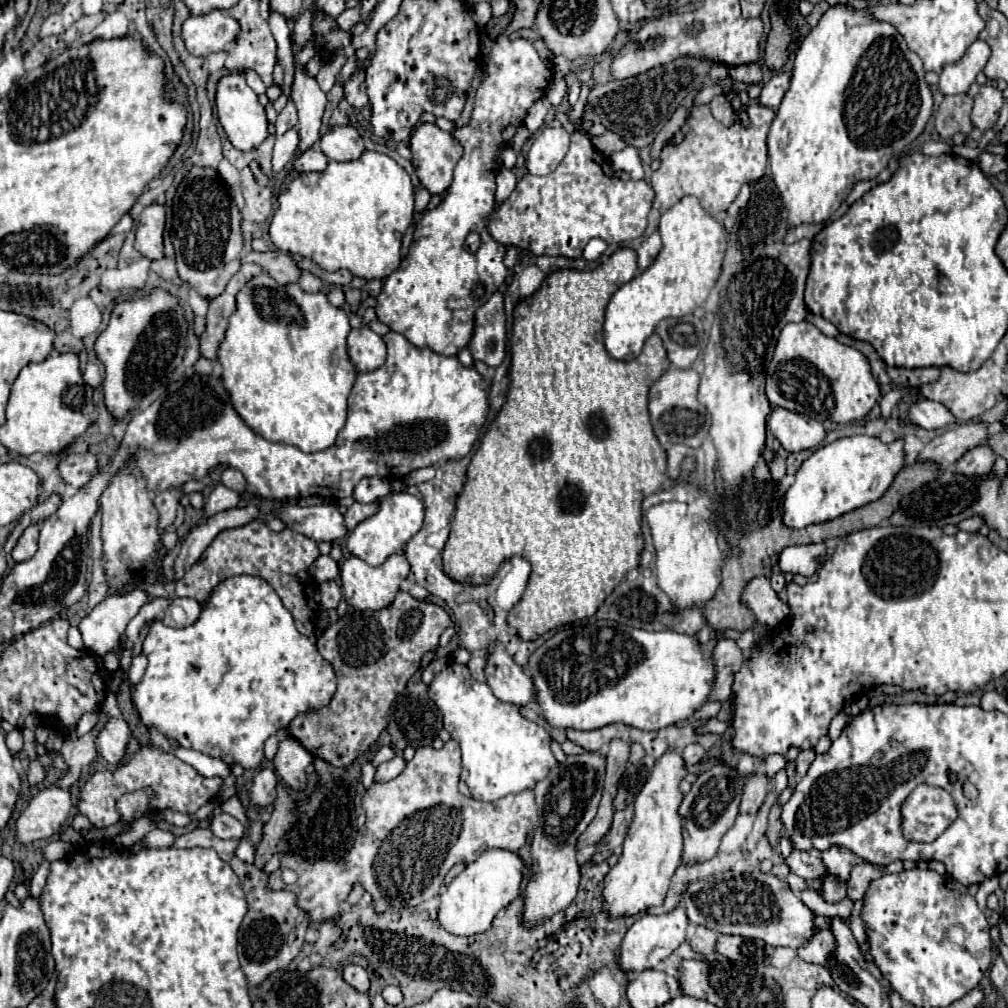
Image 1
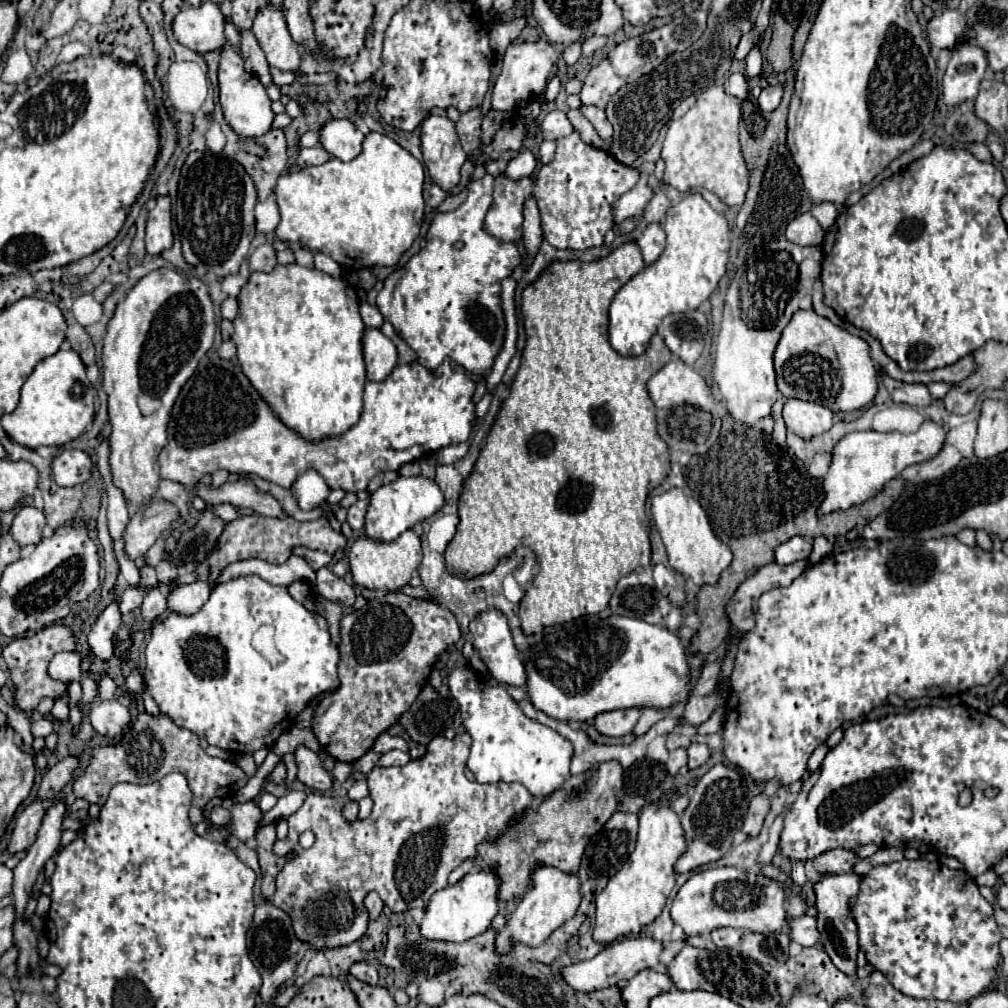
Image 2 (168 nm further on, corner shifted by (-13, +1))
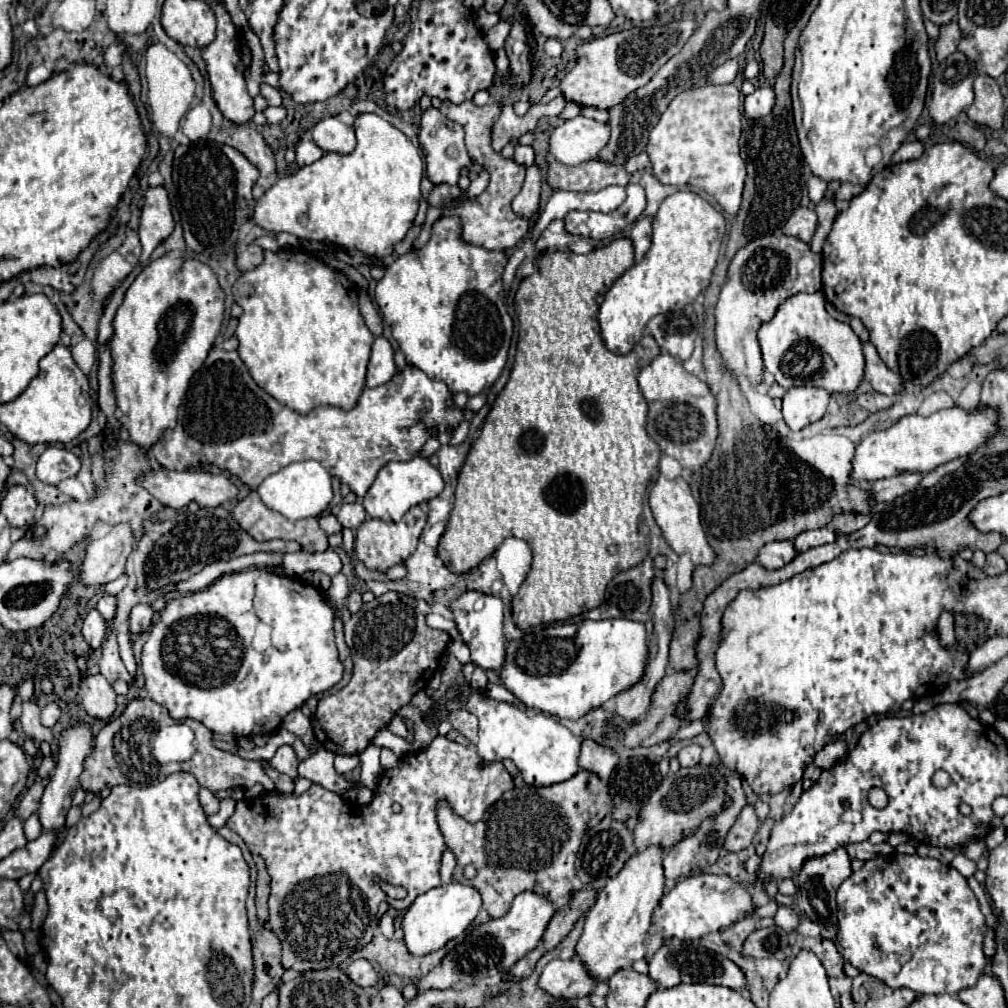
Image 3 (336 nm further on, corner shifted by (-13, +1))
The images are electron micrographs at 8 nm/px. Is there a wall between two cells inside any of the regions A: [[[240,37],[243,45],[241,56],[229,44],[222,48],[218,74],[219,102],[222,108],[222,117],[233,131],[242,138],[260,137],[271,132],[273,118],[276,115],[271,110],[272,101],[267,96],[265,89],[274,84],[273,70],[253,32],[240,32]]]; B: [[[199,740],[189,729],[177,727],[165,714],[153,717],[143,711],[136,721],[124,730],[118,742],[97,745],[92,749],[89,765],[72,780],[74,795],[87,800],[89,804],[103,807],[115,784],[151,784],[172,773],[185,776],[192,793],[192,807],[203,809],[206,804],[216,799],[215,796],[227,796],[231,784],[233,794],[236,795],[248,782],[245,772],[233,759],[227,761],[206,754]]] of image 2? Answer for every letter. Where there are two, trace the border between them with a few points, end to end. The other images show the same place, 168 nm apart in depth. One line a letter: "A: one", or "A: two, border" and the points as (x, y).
A: two, border (242, 55), (244, 67), (265, 87)
B: one

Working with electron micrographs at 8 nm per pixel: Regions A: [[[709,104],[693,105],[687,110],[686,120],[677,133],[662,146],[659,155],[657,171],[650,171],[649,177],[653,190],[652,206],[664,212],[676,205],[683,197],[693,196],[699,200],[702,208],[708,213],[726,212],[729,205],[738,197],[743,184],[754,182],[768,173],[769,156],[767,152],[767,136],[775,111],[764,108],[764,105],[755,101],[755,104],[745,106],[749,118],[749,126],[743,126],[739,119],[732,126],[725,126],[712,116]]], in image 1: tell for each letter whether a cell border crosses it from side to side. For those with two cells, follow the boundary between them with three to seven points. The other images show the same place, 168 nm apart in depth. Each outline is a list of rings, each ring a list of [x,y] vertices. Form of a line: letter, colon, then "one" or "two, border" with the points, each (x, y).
A: one

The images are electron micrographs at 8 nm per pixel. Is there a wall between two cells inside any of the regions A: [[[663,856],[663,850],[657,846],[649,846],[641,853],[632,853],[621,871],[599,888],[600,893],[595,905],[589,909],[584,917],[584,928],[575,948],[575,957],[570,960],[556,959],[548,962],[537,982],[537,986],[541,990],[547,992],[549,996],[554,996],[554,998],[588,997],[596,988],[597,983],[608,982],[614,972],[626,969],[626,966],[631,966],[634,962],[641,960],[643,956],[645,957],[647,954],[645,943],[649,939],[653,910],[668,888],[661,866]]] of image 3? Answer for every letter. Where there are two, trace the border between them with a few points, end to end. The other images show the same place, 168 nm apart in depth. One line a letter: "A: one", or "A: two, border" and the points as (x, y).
A: two, border (575, 958), (584, 965), (586, 971), (596, 983)

